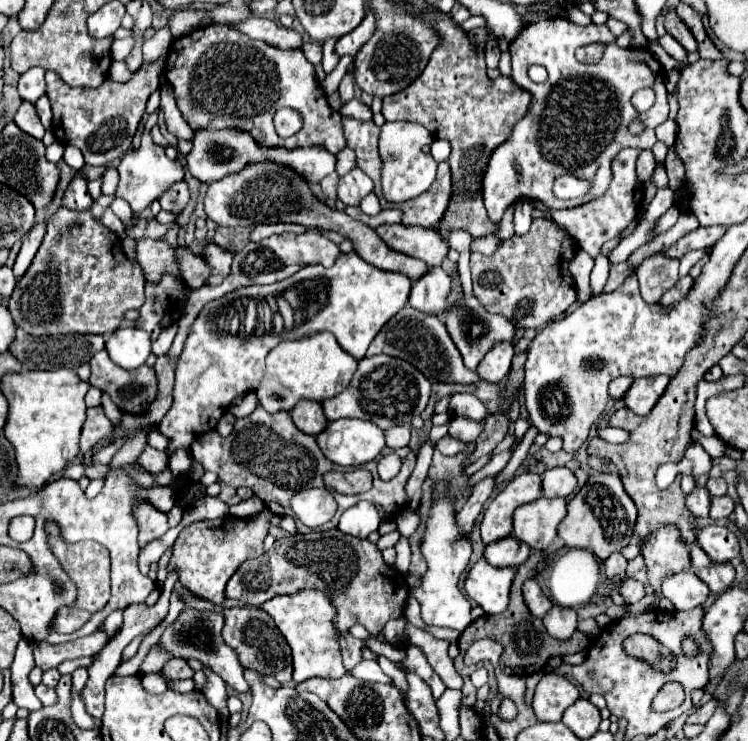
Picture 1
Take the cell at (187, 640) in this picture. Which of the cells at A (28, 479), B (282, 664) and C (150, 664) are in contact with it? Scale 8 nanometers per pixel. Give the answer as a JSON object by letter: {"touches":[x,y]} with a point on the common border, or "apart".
{"A":"apart","B":{"touches":[228,644]},"C":{"touches":[165,651]}}

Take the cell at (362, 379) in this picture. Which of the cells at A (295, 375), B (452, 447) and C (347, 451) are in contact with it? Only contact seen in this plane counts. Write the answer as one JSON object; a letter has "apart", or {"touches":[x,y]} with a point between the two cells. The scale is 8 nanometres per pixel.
{"A":{"touches":[346,386]},"B":"apart","C":{"touches":[360,419]}}

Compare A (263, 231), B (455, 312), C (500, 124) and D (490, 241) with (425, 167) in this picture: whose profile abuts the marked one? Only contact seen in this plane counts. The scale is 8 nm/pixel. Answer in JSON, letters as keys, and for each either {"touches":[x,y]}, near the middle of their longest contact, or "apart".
{"A":"apart","B":"apart","C":{"touches":[416,123]},"D":"apart"}

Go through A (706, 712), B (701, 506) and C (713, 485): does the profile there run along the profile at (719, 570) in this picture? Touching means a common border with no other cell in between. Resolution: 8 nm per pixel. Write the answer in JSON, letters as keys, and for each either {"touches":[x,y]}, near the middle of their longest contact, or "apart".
{"A":"apart","B":"apart","C":"apart"}

